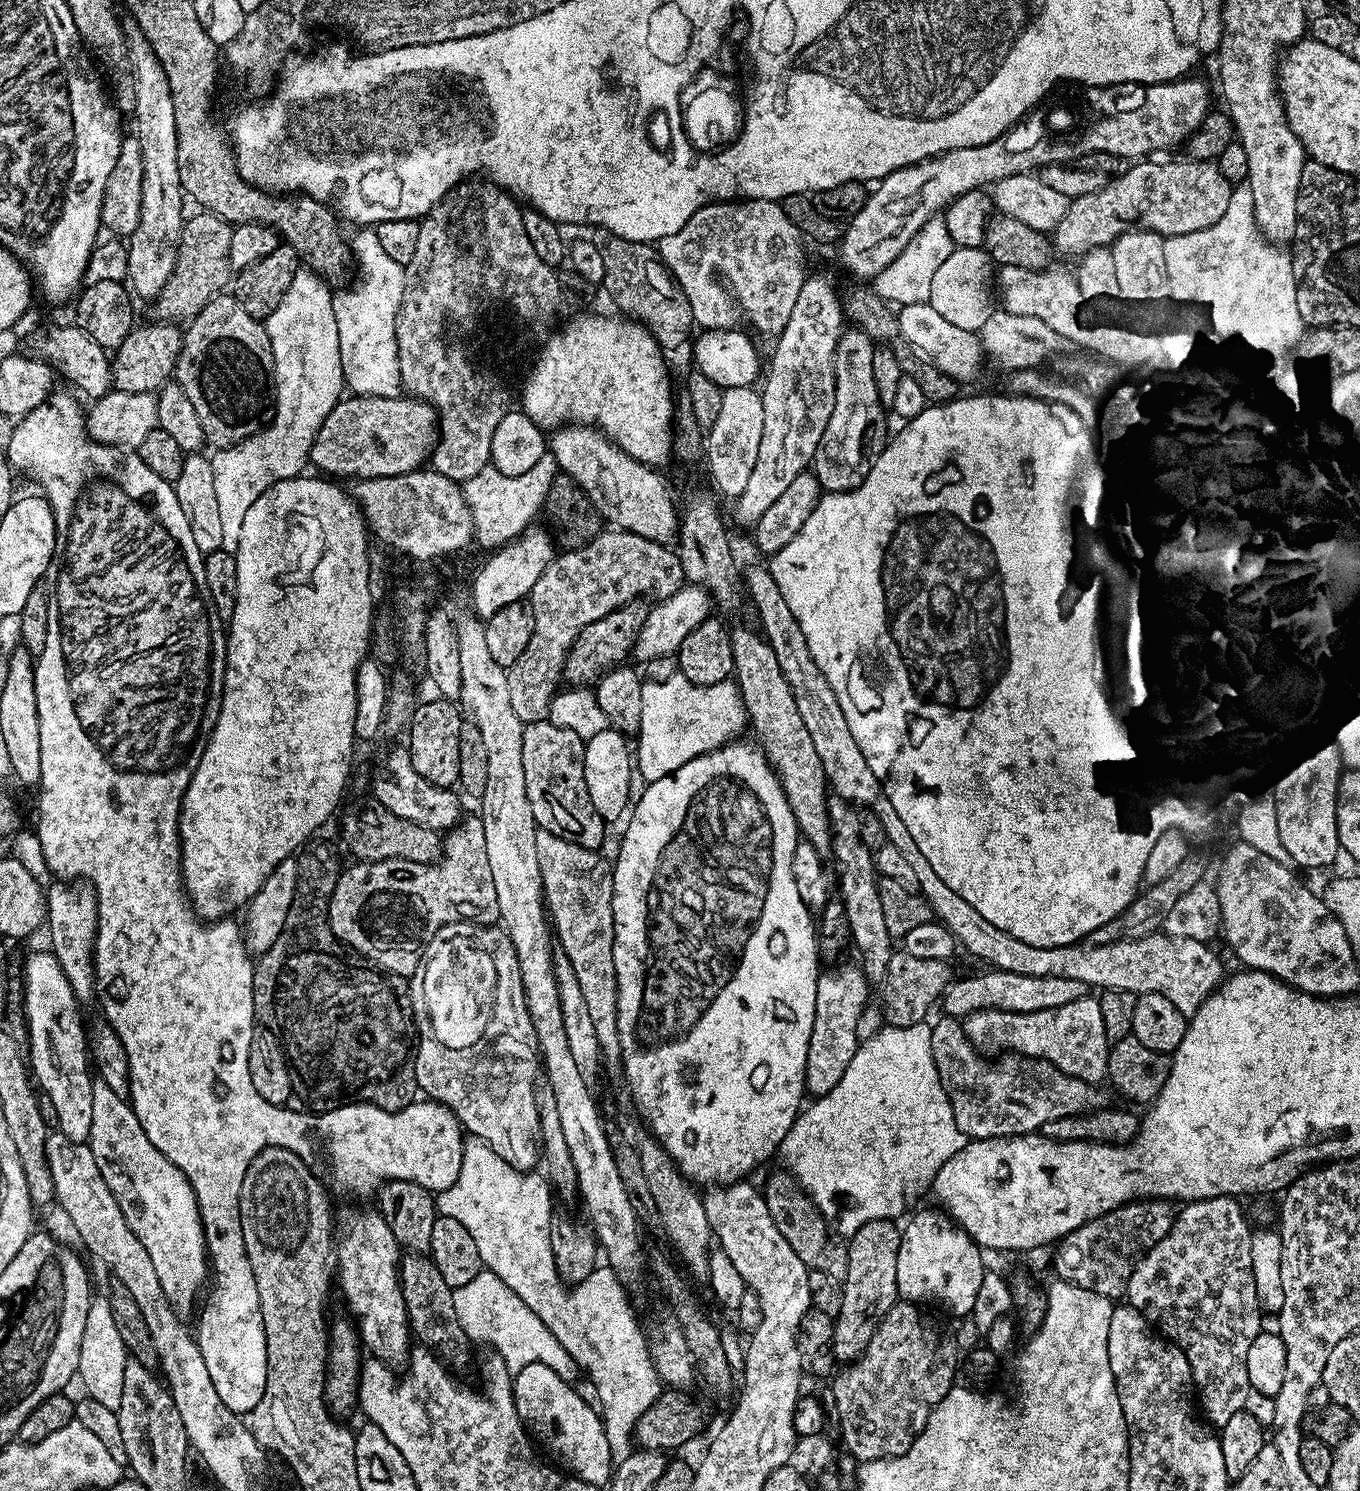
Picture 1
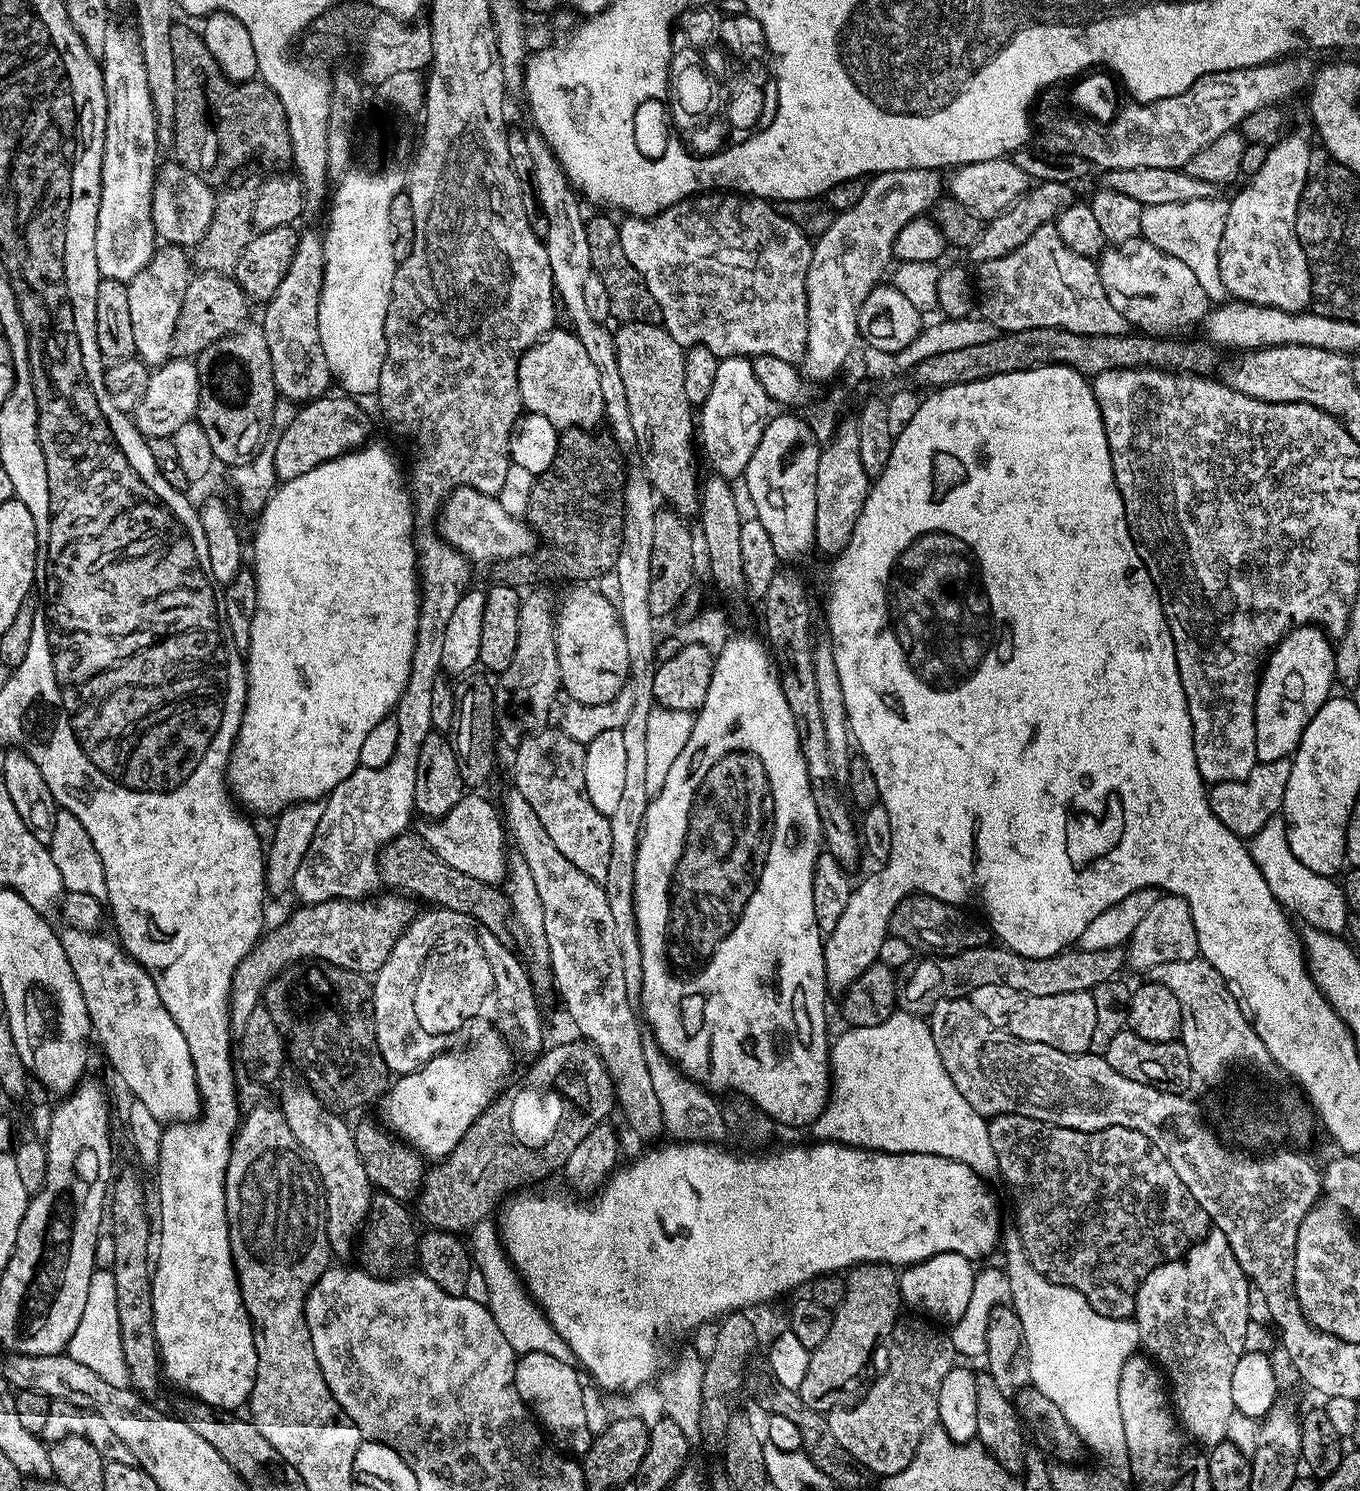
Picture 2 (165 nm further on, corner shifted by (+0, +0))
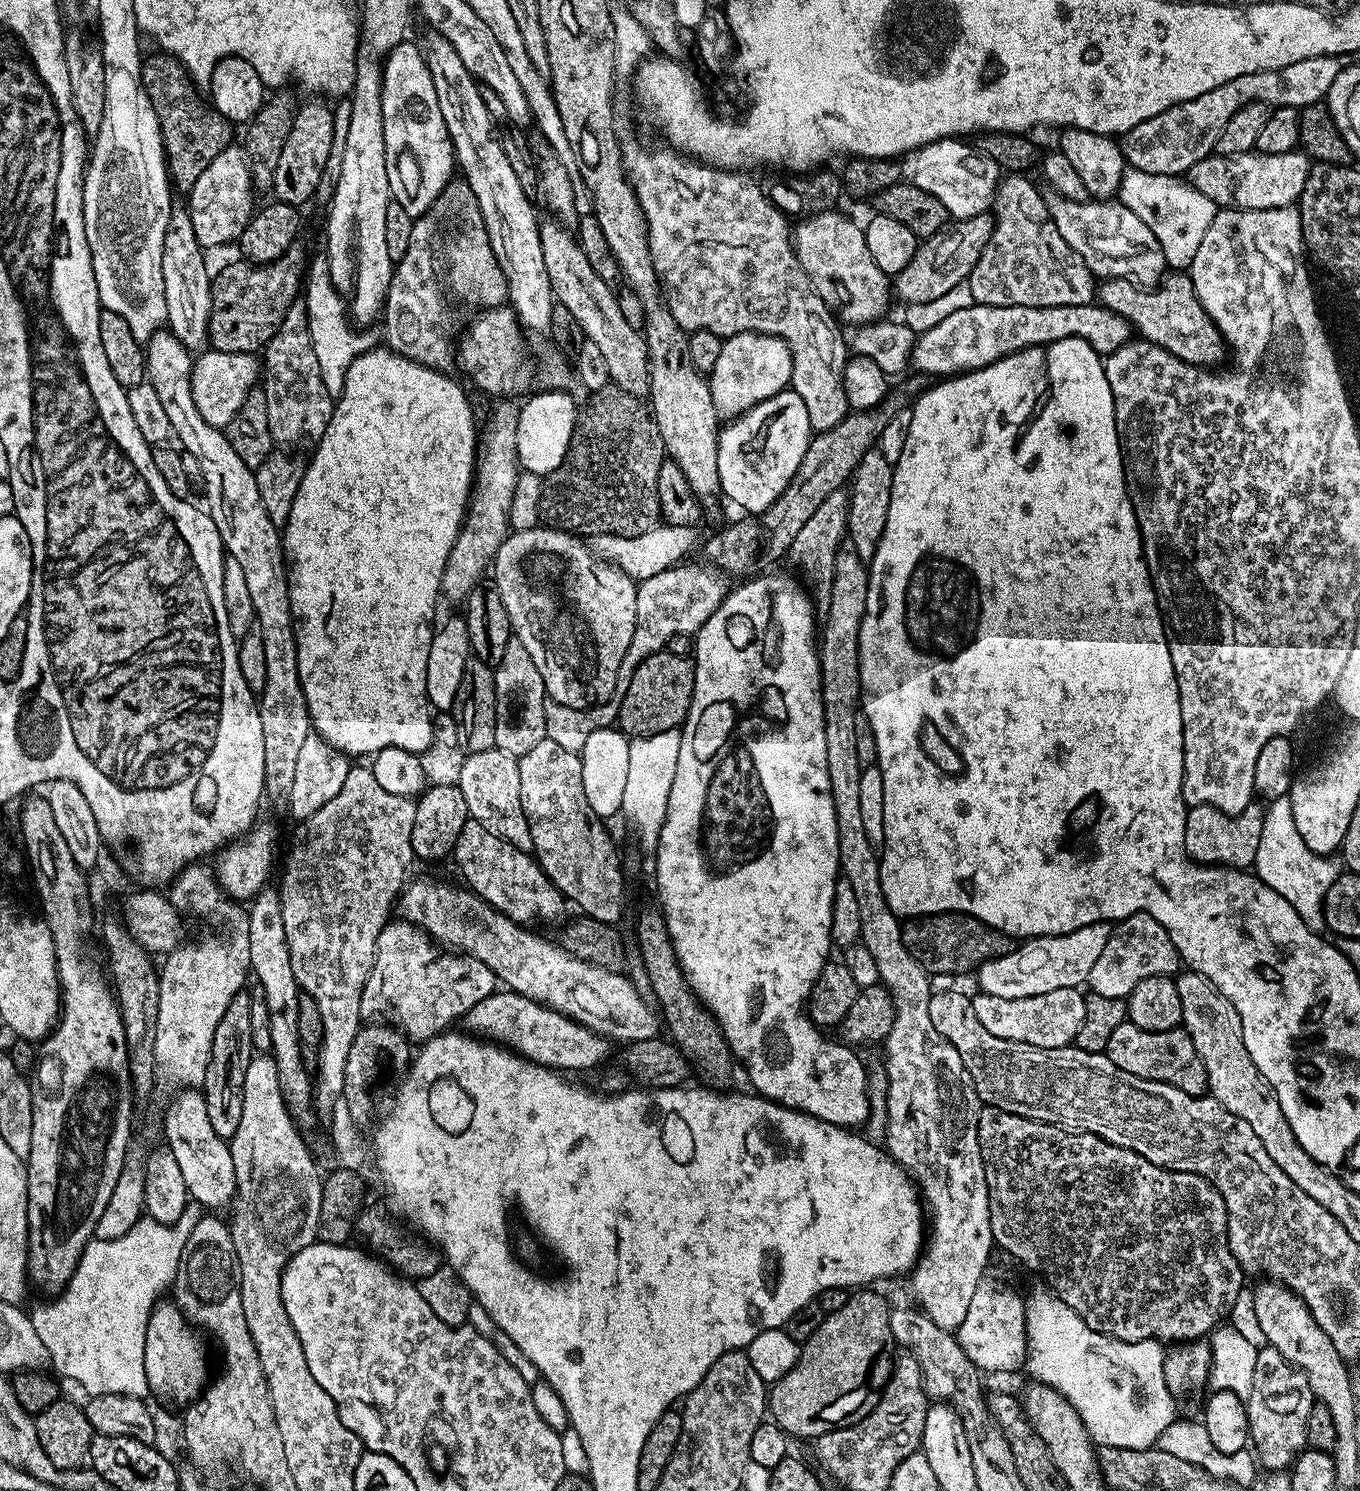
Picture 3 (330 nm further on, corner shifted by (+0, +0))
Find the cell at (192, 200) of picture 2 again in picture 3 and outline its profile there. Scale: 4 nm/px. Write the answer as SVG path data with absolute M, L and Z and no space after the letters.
M243 147L225 148L218 158L214 158L214 162L210 162L210 166L206 166L206 170L202 170L202 174L198 174L198 182L194 182L186 196L190 222L194 222L194 234L201 248L211 250L223 244L235 245L239 241L254 211L252 196L254 189Z

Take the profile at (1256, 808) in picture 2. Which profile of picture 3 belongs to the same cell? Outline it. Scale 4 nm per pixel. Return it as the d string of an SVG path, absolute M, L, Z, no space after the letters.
M1253 802L1236 816L1227 816L1214 806L1191 806L1186 814L1184 848L1197 864L1248 870L1256 863L1259 839L1262 836L1265 809Z

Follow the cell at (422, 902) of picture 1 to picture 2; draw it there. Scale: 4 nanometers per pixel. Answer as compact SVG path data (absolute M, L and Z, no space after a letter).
M380 895L363 900L327 900L322 904L300 906L289 920L282 921L273 932L265 931L250 954L246 954L234 970L228 999L228 1017L233 1033L238 1034L242 1026L246 1026L250 1012L262 1004L262 993L272 979L284 969L293 967L294 962L311 958L351 972L376 973L382 962L386 962L390 950L394 950L394 942L414 919L413 901L407 895Z

